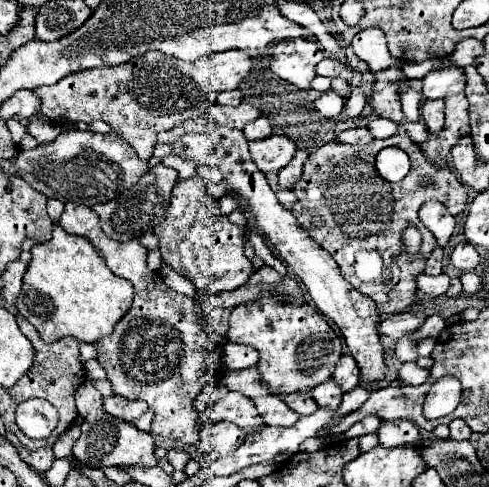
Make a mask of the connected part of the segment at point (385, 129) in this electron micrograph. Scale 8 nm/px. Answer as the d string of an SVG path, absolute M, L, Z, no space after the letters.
M377 117L368 123L368 131L374 139L386 139L395 134L398 125L392 120Z

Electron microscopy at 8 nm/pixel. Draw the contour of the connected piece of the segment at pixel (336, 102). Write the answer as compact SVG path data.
M333 90L327 91L314 101L314 108L324 117L337 118L344 107L344 99Z

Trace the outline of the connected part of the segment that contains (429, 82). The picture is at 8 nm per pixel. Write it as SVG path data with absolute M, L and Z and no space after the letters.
M446 67L430 71L424 79L424 99L442 99L446 93L460 93L466 87L466 75L462 67Z

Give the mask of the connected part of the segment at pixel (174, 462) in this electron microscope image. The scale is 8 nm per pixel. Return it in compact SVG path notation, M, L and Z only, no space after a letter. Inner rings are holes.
M168 449L168 461L178 471L182 471L190 459L190 453L186 453L184 449Z

